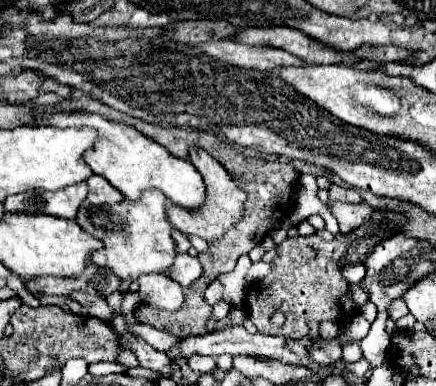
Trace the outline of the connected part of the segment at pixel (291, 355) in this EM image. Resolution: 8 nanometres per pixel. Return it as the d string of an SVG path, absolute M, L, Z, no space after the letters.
M227 324L219 330L215 330L213 334L205 334L205 336L191 336L185 338L183 342L179 342L177 346L173 346L167 356L171 360L177 360L179 356L193 356L193 354L203 354L203 356L213 356L217 358L219 354L245 354L245 356L269 356L275 360L281 360L285 364L297 364L297 366L309 366L309 348L311 348L311 338L301 338L301 340L291 340L285 336L261 336L261 334L249 334L241 324Z

